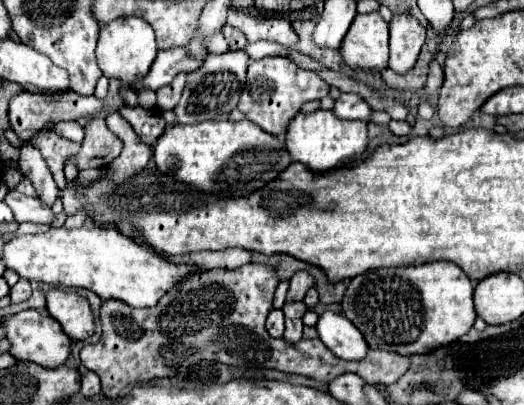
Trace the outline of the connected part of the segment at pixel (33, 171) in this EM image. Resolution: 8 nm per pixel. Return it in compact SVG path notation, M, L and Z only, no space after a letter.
M24 145L20 149L20 159L18 165L23 176L32 181L34 189L38 191L38 197L46 203L52 205L58 197L58 187L52 179L52 173L44 161L44 157L40 155L38 149L34 149L32 145Z

